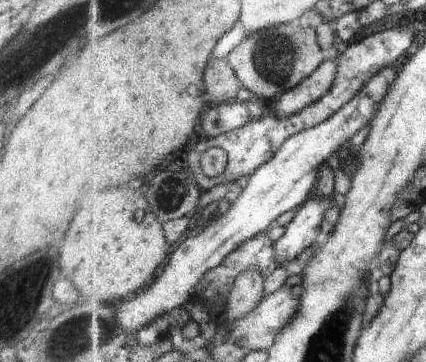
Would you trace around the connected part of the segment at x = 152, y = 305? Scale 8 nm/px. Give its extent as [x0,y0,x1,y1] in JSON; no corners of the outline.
[118,65,400,333]

